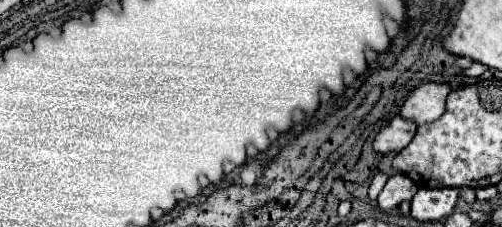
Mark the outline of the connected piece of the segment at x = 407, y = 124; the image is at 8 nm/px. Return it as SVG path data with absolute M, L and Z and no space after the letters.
M395 116L373 140L373 150L379 154L397 154L413 140L415 130L417 126L411 120Z

